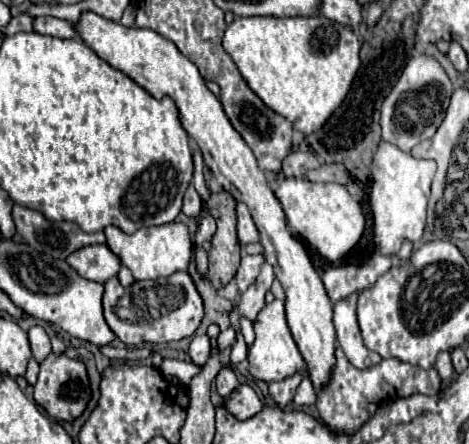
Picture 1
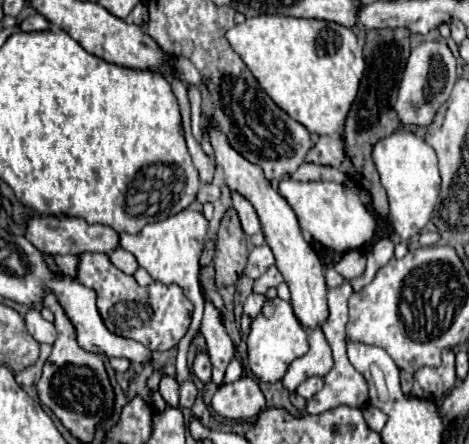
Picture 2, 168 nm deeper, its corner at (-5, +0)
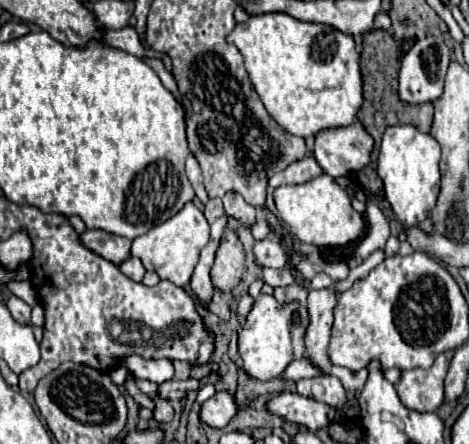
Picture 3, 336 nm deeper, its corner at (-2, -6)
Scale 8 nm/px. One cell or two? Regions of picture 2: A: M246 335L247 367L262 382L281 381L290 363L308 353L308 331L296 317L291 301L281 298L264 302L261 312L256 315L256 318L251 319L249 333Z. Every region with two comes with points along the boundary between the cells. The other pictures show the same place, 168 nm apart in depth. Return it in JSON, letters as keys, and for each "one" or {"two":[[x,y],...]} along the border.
{"A":"one"}

